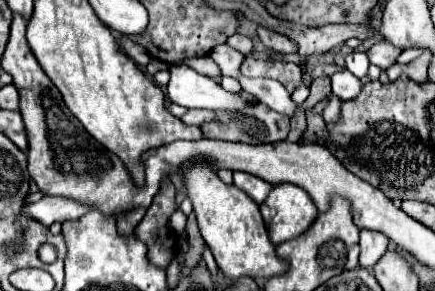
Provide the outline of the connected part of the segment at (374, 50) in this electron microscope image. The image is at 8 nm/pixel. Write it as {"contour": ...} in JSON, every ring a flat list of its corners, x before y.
{"contour":[[382,40,382,42,374,44,374,46,368,50,368,58,370,58,372,64,376,64,376,66,380,66,380,68,388,68,388,66,392,66,392,64,396,62,396,58,398,58,400,52,402,52,402,50,394,48,392,44,388,44,388,42]]}

